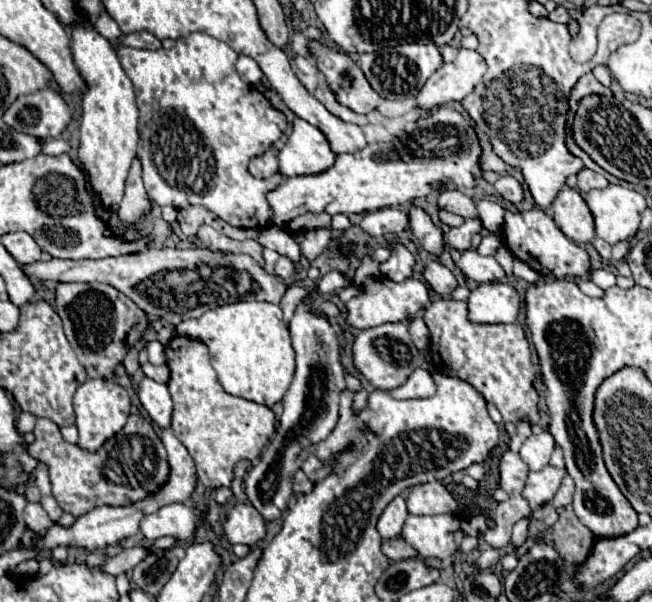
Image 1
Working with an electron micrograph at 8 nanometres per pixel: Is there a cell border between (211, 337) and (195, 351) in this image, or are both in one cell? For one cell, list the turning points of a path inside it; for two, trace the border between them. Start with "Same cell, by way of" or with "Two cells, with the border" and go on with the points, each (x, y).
Two cells, with the border (175, 334), (201, 341), (207, 346), (211, 355), (211, 364), (225, 392), (258, 403)

